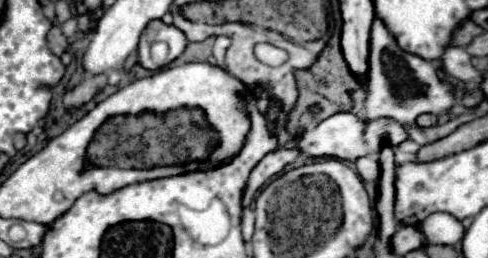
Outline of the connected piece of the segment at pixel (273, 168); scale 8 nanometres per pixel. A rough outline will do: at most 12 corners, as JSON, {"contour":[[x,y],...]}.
{"contour":[[277,149],[265,155],[249,175],[243,207],[249,207],[265,181],[293,163],[301,151]]}

